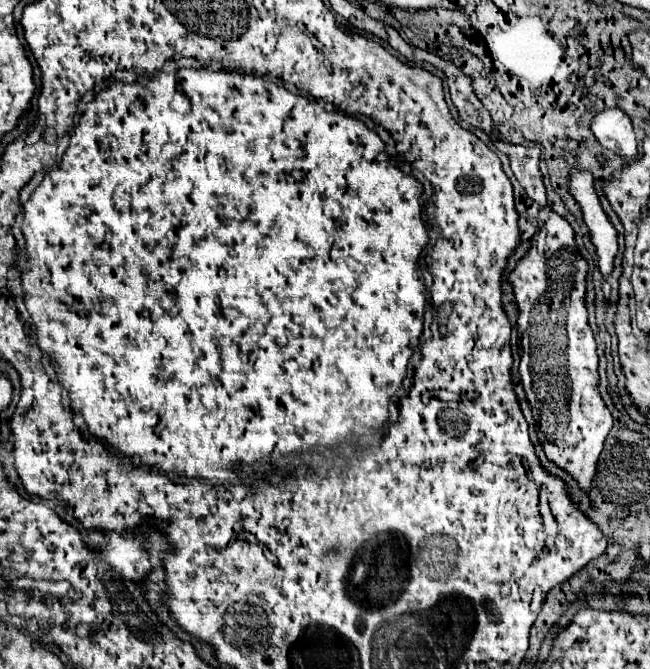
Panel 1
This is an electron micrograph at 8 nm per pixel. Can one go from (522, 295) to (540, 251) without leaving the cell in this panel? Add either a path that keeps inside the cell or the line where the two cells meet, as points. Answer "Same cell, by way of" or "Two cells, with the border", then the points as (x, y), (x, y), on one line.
Same cell, by way of (522, 292), (540, 285)

